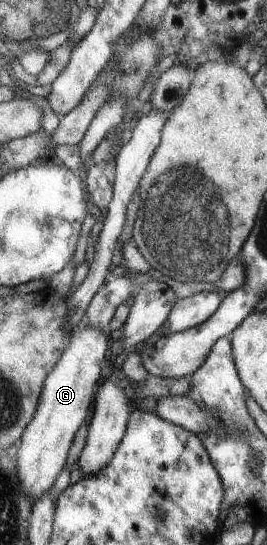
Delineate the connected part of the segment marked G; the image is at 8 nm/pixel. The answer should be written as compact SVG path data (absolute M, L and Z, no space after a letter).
M92 325L84 327L81 331L74 331L64 356L45 382L39 408L21 438L20 450L16 457L19 462L20 480L23 481L24 490L34 503L51 489L60 471L66 468L68 453L75 438L88 421L88 413L95 398L96 383L100 379L104 365L102 361L111 356L113 338L114 336L109 335L106 330Z

